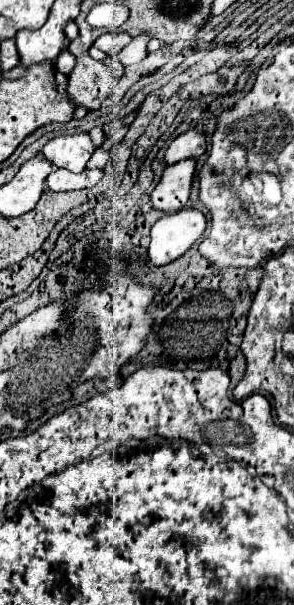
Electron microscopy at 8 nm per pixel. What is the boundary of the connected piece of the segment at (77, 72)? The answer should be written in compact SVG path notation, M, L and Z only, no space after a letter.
M79 35L71 41L69 51L77 57L77 63L69 75L67 95L75 107L85 107L87 111L97 111L101 101L107 97L107 67L101 61L93 61L87 53L89 45L81 45Z

